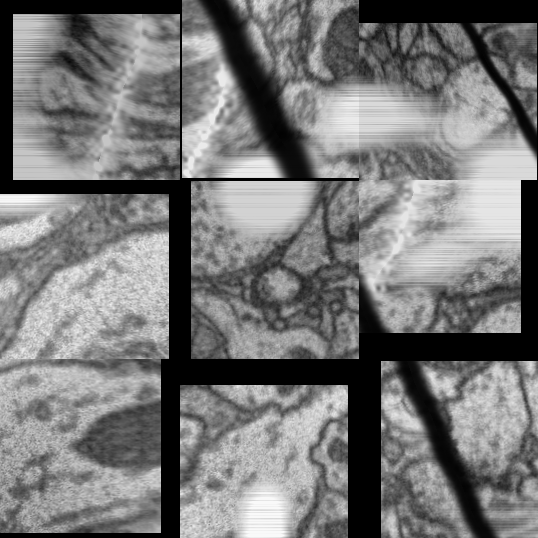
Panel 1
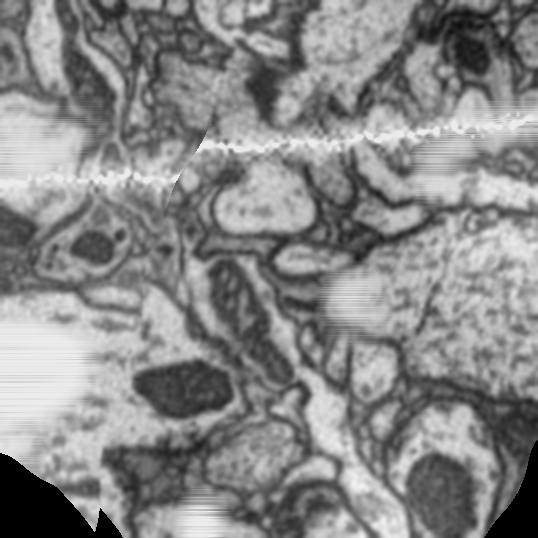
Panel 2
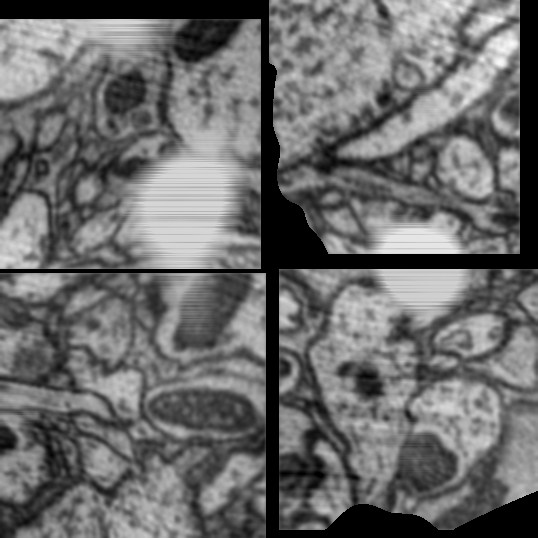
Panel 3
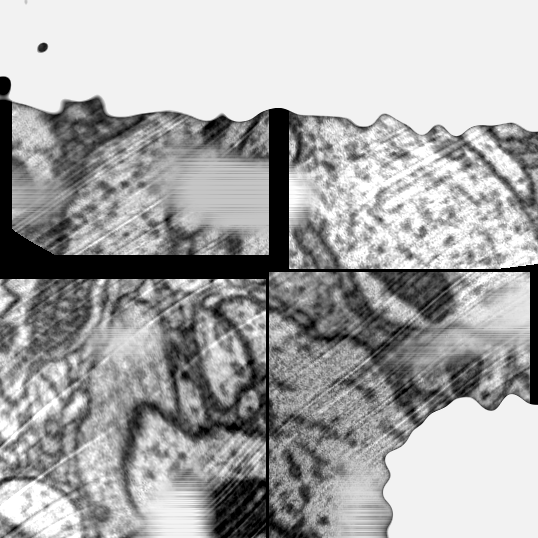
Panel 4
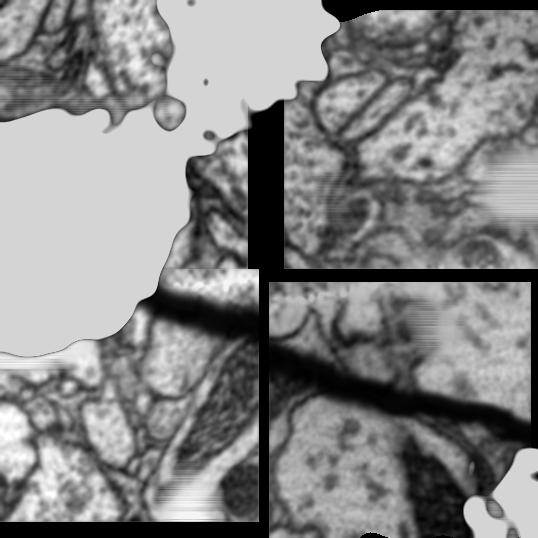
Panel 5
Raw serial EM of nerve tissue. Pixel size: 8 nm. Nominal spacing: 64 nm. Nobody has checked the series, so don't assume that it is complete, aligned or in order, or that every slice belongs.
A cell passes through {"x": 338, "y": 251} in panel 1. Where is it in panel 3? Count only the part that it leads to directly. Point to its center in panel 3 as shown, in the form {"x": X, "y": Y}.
{"x": 516, "y": 315}

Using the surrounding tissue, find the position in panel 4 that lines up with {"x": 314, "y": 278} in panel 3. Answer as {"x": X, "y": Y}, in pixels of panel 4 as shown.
{"x": 128, "y": 536}

